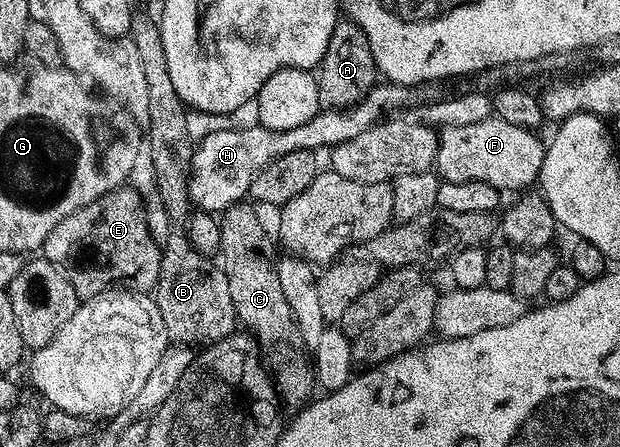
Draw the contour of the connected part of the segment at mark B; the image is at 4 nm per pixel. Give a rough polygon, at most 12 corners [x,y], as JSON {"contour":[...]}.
{"contour":[[170,230],[155,298],[173,345],[238,330],[224,270]]}

